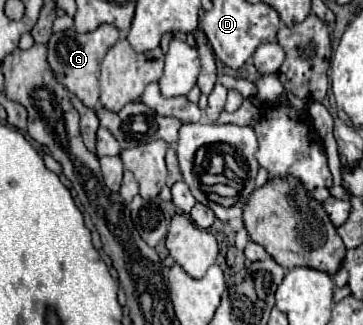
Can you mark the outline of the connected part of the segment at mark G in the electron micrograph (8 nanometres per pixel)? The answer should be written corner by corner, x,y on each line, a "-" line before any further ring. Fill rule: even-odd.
102,24
94,32
88,32
88,34
78,34
74,30
52,34
48,42
48,64
56,80
62,82
70,92
74,92
82,100
82,104
88,108
94,108
98,104
100,60
118,40
120,40
120,32
110,24

